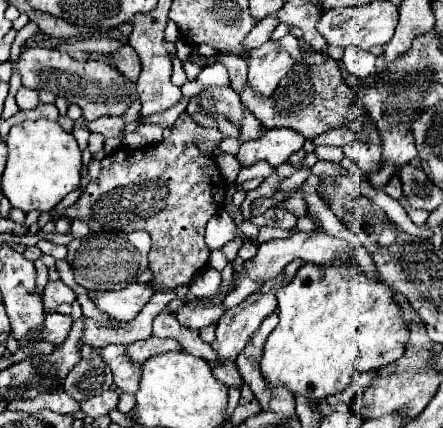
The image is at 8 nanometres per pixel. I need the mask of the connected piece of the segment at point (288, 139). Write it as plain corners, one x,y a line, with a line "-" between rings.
268,129
264,137
254,139
254,141
244,141
240,145
238,161
246,165
254,165
258,161
268,161
272,167
286,163
288,157
302,149
304,145
304,135
292,131
292,129

